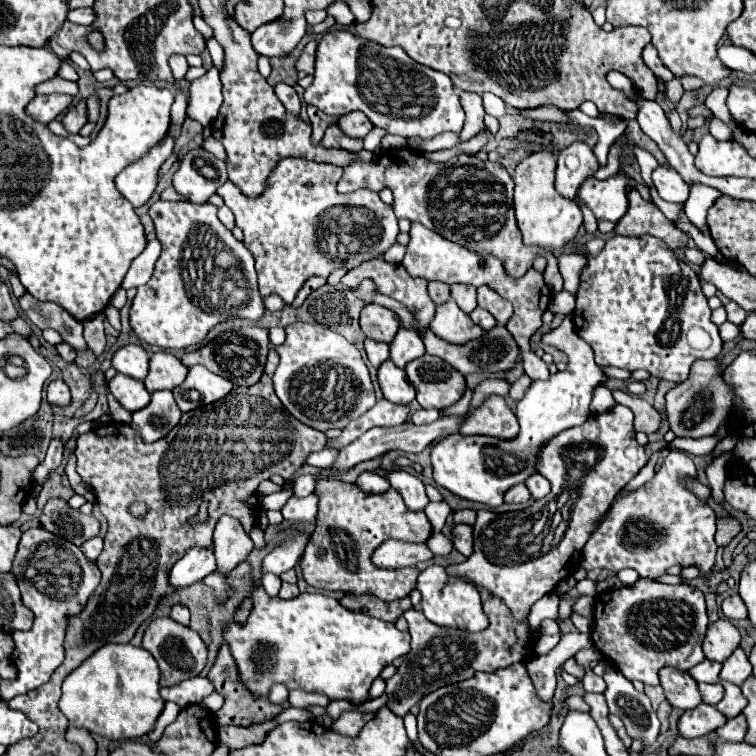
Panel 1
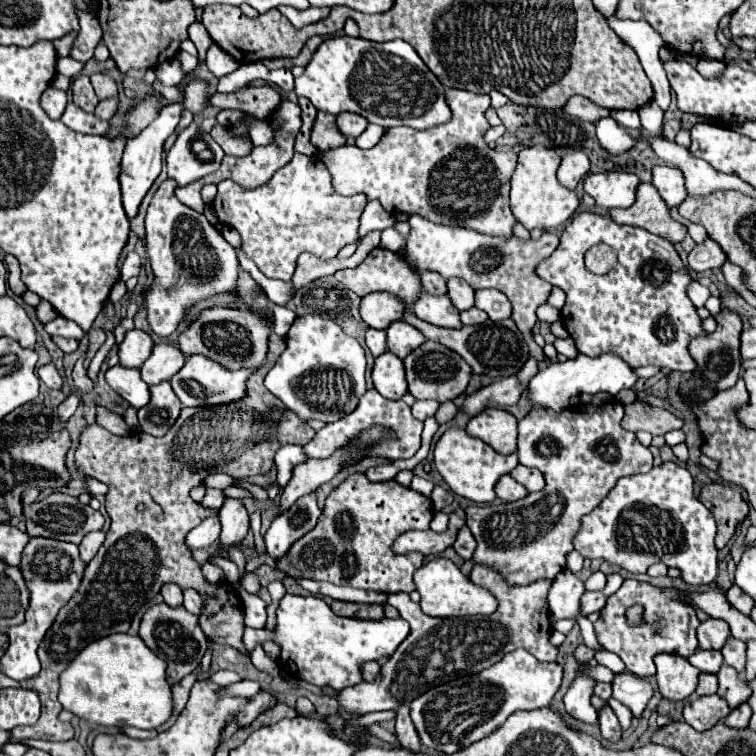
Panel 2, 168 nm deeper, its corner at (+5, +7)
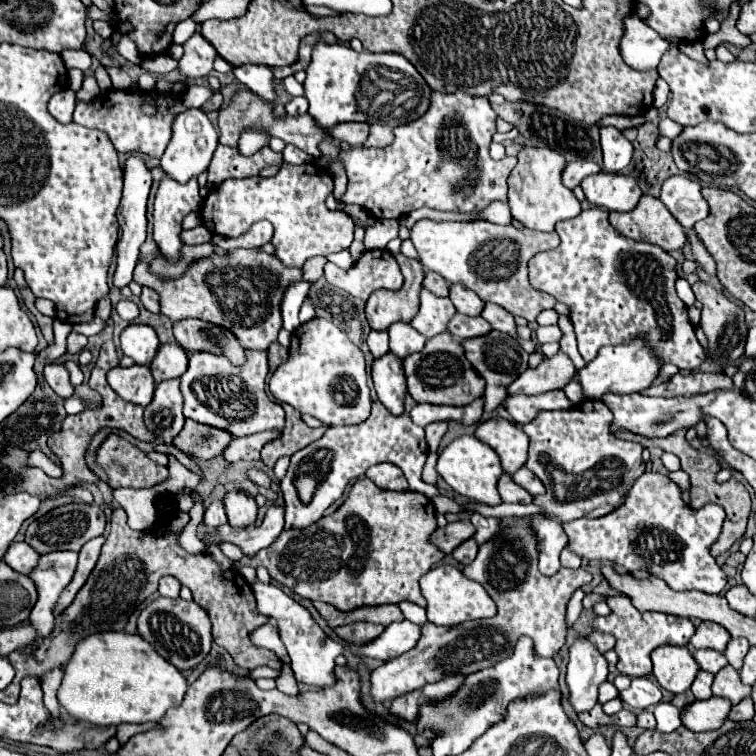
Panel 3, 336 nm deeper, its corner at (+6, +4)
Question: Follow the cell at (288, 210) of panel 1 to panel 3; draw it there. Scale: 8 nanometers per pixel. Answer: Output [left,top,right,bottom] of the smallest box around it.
[201,162,355,268]

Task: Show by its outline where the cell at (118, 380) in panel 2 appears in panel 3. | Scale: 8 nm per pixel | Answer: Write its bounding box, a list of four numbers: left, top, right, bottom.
[107,366,155,406]

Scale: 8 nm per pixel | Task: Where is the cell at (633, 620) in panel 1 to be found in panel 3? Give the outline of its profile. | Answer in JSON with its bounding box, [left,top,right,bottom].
[593,594,695,678]

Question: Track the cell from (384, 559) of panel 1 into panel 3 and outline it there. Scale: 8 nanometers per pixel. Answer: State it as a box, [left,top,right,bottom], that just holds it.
[429,520,473,554]

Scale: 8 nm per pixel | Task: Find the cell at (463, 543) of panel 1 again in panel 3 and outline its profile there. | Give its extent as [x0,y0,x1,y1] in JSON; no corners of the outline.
[453,538,477,564]

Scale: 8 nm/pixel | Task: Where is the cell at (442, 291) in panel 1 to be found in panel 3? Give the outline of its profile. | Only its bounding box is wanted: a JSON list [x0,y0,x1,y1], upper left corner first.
[423,272,449,296]

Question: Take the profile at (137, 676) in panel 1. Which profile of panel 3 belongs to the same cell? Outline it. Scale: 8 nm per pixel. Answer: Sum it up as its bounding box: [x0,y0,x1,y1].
[57,632,187,726]

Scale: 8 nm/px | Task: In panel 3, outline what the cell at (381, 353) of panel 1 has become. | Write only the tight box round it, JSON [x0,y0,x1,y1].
[367,330,389,358]

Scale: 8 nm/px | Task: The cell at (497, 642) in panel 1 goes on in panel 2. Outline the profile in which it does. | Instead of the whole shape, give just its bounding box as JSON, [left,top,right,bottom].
[338,565,558,715]

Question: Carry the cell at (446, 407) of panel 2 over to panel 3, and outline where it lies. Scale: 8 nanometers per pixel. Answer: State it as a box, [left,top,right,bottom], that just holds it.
[425,422,449,452]

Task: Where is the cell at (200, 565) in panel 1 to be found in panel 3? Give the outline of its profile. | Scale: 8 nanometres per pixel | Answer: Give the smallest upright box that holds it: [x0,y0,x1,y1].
[203,500,227,532]

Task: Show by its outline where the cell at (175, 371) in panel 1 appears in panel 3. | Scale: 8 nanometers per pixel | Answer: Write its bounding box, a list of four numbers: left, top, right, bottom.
[149,344,187,382]

